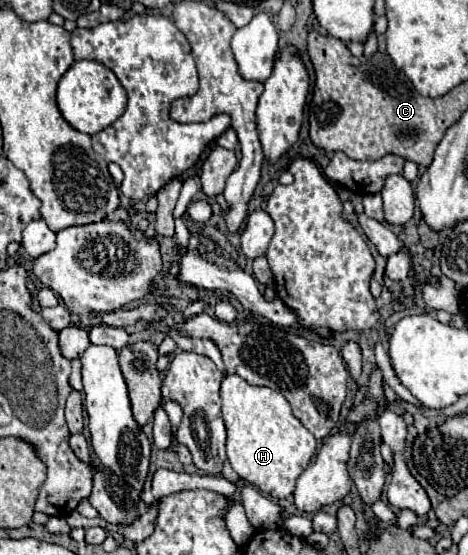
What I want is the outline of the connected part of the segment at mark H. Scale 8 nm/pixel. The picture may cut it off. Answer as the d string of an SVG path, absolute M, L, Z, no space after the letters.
M225 375L221 401L227 427L227 461L235 473L271 499L283 501L291 497L297 477L307 469L315 453L315 437L293 417L287 399L269 387L253 387L237 375Z

